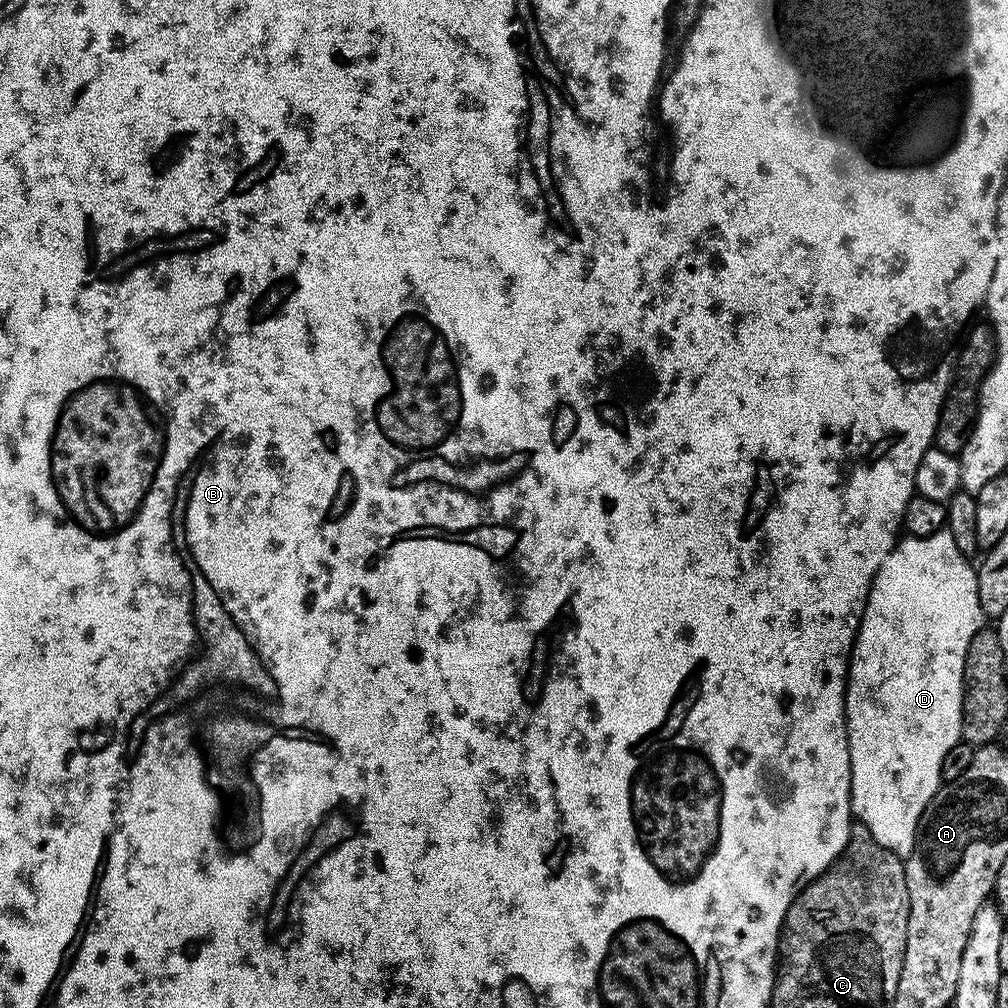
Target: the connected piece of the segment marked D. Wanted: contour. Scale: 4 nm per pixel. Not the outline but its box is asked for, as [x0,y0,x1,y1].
[844,532,986,858]

